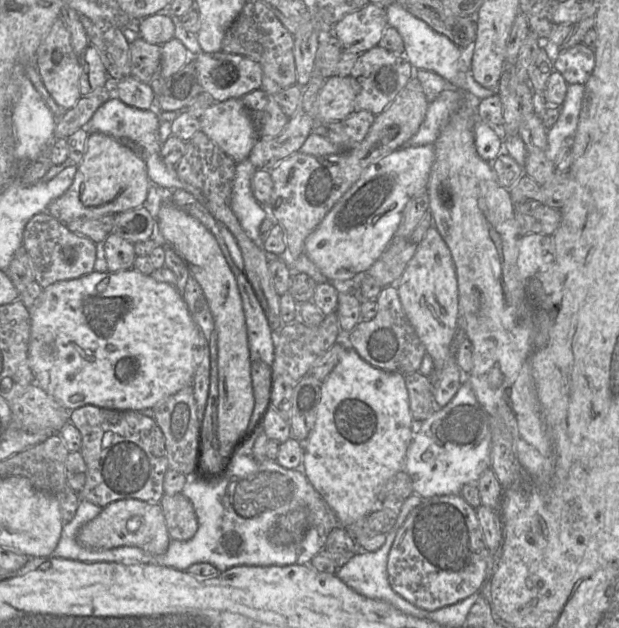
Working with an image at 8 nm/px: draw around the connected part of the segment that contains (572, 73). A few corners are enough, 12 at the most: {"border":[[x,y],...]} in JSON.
{"border":[[579,43],[545,49],[568,85],[585,85],[595,54]]}

